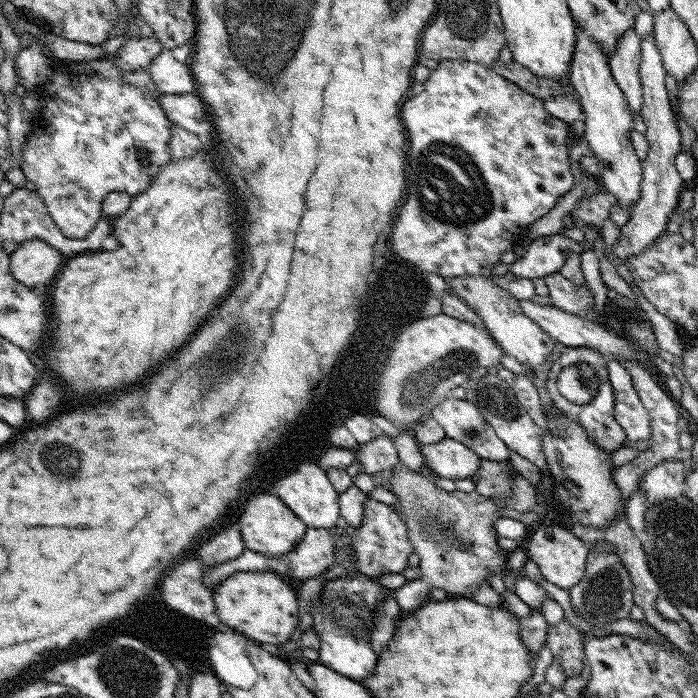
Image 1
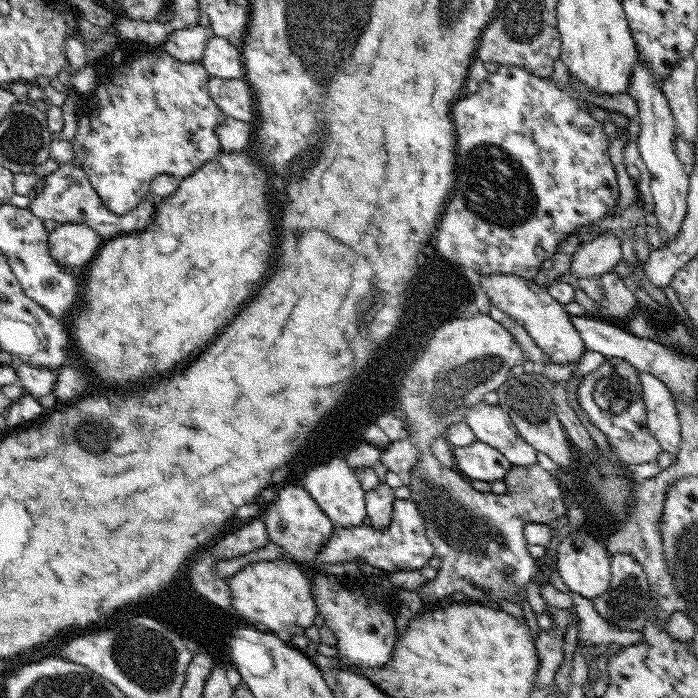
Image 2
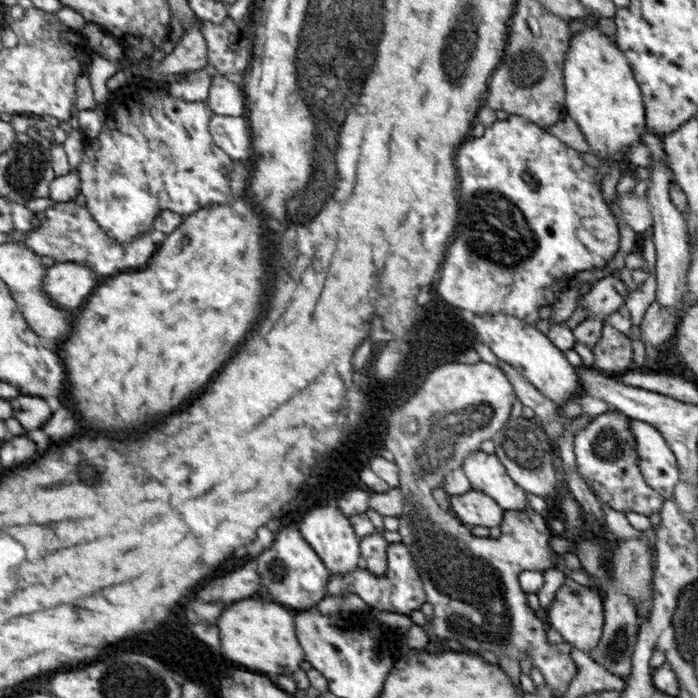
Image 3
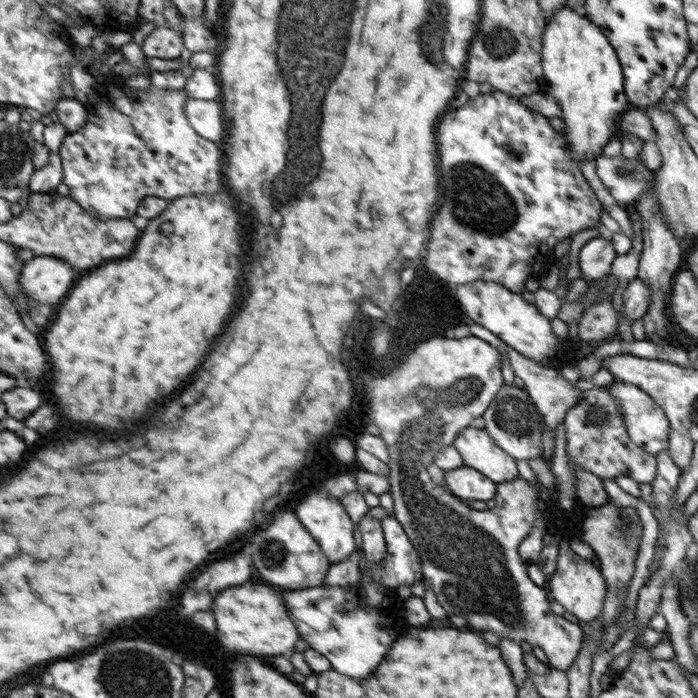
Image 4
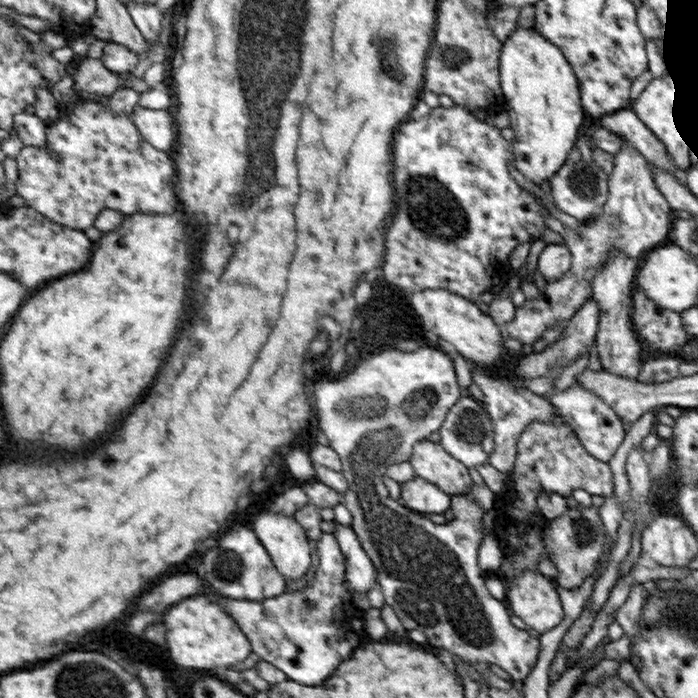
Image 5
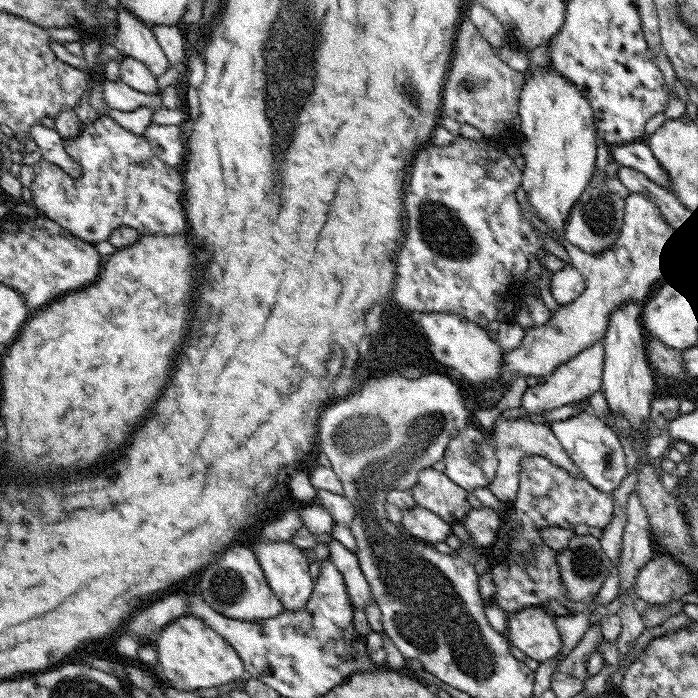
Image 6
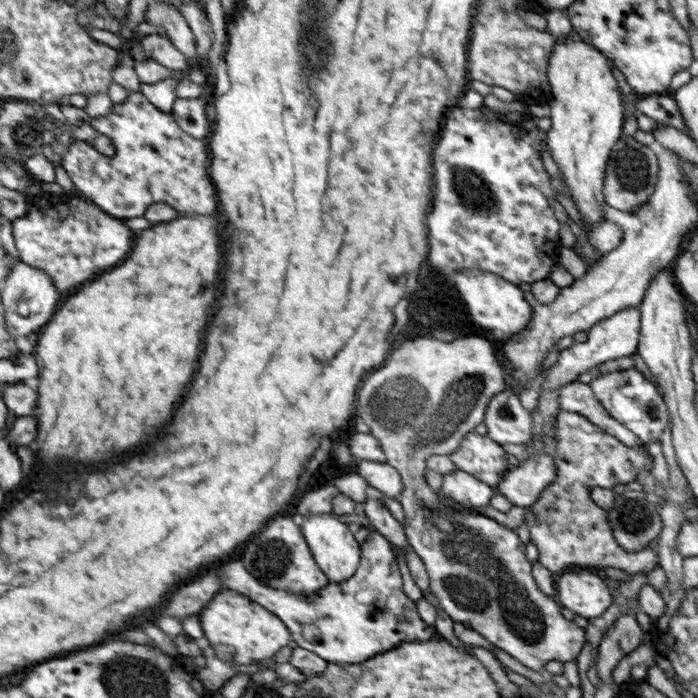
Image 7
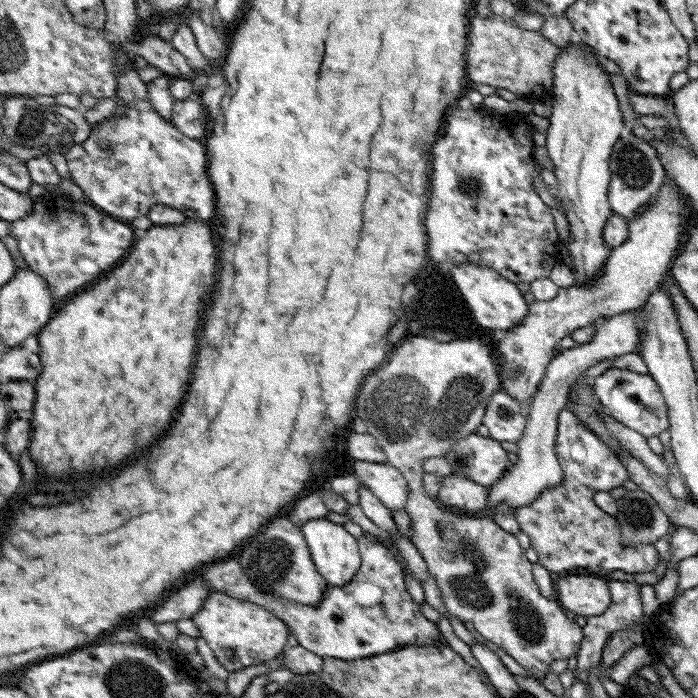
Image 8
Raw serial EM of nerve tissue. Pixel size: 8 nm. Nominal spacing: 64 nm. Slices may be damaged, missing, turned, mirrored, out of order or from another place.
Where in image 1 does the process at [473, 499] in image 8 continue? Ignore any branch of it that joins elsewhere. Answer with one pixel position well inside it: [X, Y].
[450, 459]

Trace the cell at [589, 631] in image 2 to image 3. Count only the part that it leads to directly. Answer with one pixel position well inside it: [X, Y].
[591, 677]

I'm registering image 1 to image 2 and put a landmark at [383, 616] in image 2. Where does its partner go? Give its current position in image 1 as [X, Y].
[363, 620]

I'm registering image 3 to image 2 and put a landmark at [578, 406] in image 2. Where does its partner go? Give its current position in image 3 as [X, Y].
[574, 453]

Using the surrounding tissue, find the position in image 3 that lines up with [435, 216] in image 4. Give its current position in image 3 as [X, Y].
[452, 242]

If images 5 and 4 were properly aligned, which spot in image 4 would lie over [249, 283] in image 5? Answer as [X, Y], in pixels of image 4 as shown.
[293, 271]

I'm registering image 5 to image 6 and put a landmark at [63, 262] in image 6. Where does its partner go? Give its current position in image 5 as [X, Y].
[52, 250]

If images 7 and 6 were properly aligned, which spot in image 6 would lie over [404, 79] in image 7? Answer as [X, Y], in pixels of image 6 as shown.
[377, 114]

